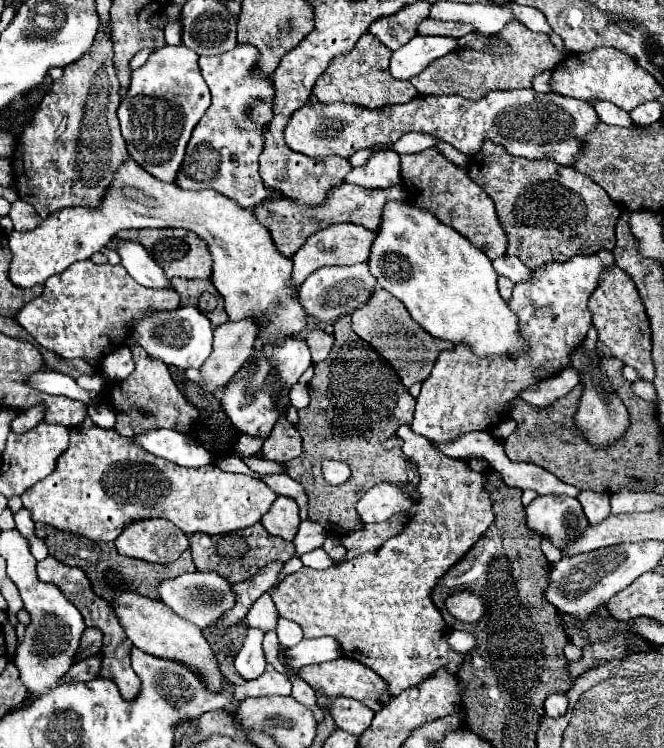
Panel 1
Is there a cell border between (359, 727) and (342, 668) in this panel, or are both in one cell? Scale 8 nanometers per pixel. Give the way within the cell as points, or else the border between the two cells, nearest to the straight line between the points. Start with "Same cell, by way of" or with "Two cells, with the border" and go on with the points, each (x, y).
Two cells, with the border (316, 691), (322, 691), (324, 694), (333, 697), (345, 696), (353, 698), (376, 713)

